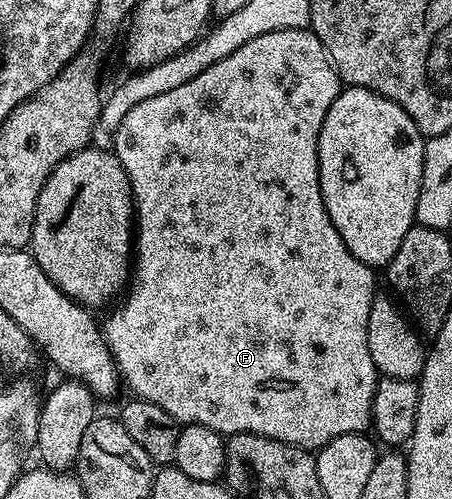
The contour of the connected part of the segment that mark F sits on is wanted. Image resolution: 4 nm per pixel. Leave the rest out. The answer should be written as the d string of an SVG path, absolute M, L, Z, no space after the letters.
M283 29L275 33L263 33L263 37L255 37L255 41L247 41L247 45L239 45L239 49L235 49L235 53L231 53L231 57L223 57L223 61L215 61L215 65L203 69L203 73L199 73L199 77L191 77L191 81L187 81L187 85L179 85L179 89L171 89L167 93L159 93L159 97L151 97L147 101L139 101L139 105L135 105L135 109L131 109L131 113L127 113L127 117L123 117L119 129L112 132L111 139L113 139L113 144L111 144L111 150L123 165L133 190L135 270L132 272L131 282L128 284L123 298L112 308L114 311L106 317L105 323L103 319L105 340L109 346L110 353L113 355L113 360L117 363L117 370L124 386L126 383L133 390L132 394L136 398L151 401L155 405L159 405L159 409L167 409L167 413L171 413L171 417L175 417L177 422L182 425L186 423L207 425L211 429L220 431L222 436L225 437L238 435L245 431L248 435L262 435L280 443L289 443L292 447L306 449L326 447L332 439L340 435L360 435L370 426L373 417L373 398L375 397L375 389L379 378L377 367L371 359L367 335L368 313L375 296L375 290L373 290L373 275L375 275L375 271L374 268L368 267L363 261L359 261L359 257L355 257L351 253L351 249L347 249L343 237L339 237L335 225L331 225L331 217L323 205L323 193L321 192L321 182L319 181L319 169L321 168L319 165L319 153L317 152L319 129L323 129L323 117L327 117L327 109L331 109L331 101L335 101L335 97L341 90L343 90L343 80L336 69L333 68L333 62L329 60L329 55L323 49L323 45L316 33L311 29Z

